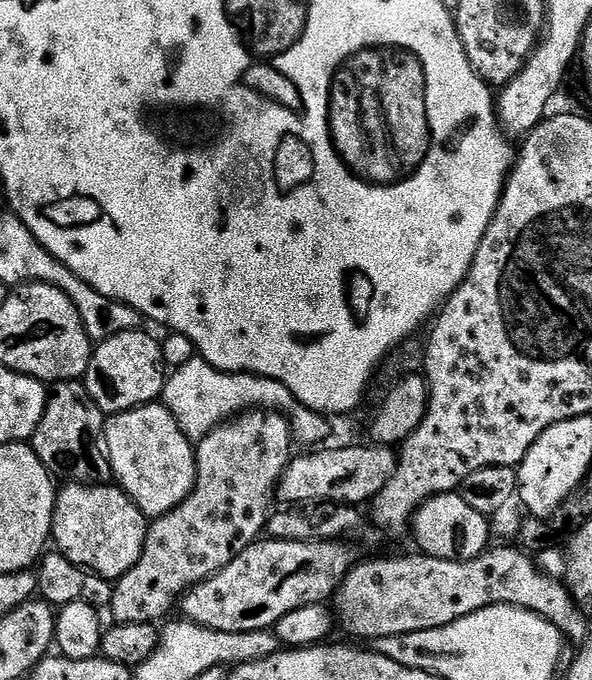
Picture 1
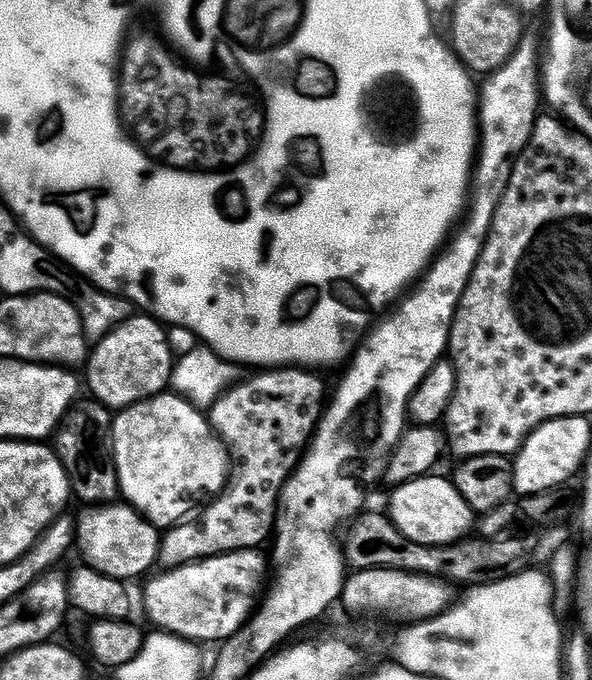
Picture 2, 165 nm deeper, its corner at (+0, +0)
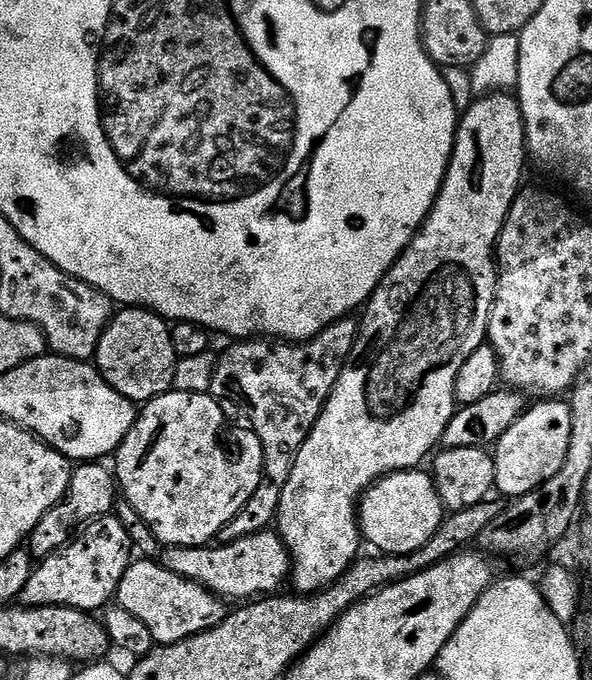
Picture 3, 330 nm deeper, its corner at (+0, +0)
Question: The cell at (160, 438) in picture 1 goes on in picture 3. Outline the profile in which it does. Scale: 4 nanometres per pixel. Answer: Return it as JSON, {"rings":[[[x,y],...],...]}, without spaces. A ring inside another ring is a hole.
{"rings":[[[169,390],[139,409],[130,434],[114,453],[114,475],[123,499],[138,510],[142,522],[154,530],[161,545],[169,548],[211,545],[265,481],[262,442],[247,427],[232,428],[228,432],[224,408],[221,401],[206,392],[186,394]]]}

